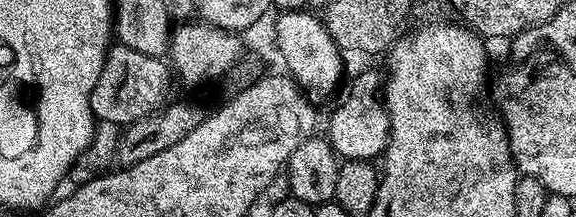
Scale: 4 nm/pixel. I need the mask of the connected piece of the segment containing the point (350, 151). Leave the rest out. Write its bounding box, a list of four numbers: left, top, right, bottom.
[327,69,389,161]

